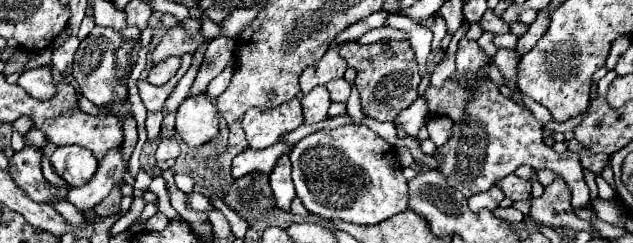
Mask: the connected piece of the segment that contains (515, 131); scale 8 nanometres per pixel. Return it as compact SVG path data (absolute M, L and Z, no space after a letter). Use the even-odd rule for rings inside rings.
M480 79L472 89L478 89L478 95L468 103L466 119L460 125L454 125L454 137L434 153L440 163L438 169L446 175L448 183L466 197L472 197L492 187L500 177L514 173L520 165L530 165L534 169L550 169L564 177L572 191L572 207L584 209L590 203L590 189L584 183L578 155L572 151L556 153L550 149L542 139L542 125L534 119L534 115L506 99L498 87L490 83L490 79Z

